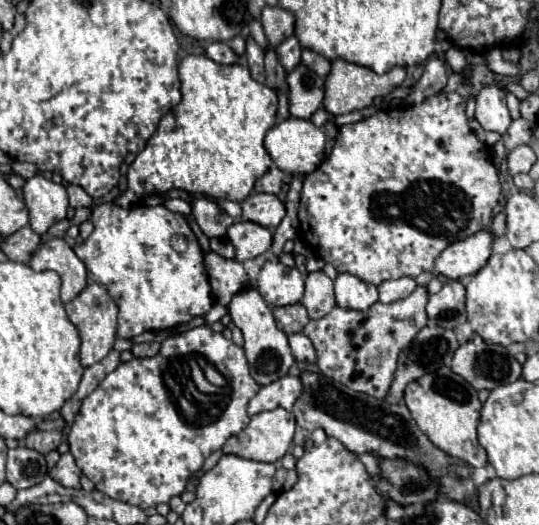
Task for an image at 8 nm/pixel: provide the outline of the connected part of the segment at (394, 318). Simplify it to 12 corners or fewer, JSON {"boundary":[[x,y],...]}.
{"boundary":[[418,285],[368,311],[336,305],[302,333],[318,369],[384,399],[428,321]]}

